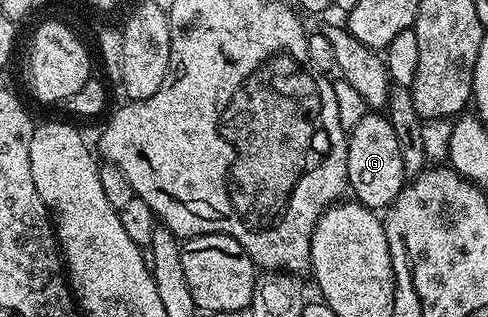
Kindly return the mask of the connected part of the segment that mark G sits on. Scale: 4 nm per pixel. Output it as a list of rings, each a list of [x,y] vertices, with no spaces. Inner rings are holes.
[[[366,113],[363,121],[355,125],[347,135],[348,190],[352,198],[372,211],[380,212],[390,207],[404,189],[407,178],[404,173],[402,154],[399,153],[398,138],[389,120],[381,113]]]

